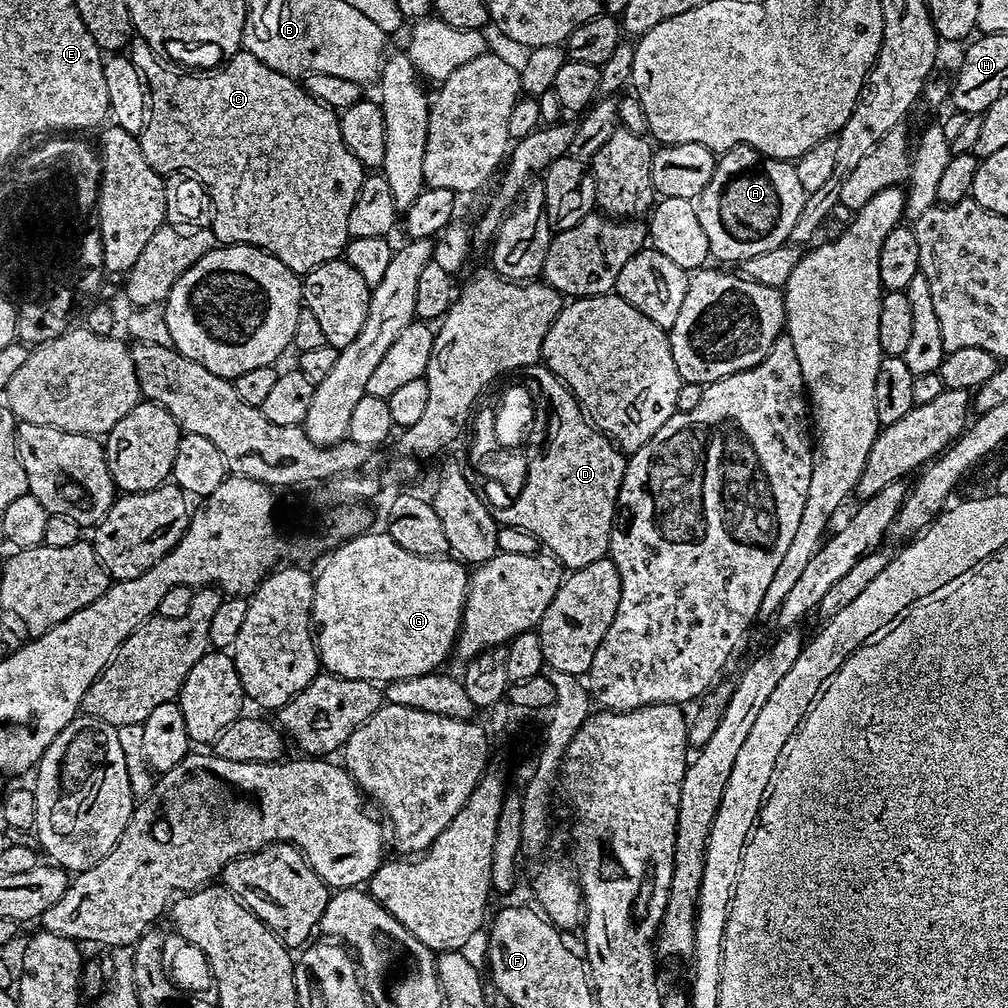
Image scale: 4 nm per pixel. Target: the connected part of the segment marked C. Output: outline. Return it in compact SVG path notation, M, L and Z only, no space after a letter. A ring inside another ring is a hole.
M133 35L130 41L130 55L134 66L138 66L138 70L144 76L145 84L150 86L148 121L144 131L138 137L142 154L146 162L150 162L152 169L158 173L169 174L187 170L204 184L212 196L215 208L211 229L215 233L215 239L221 245L251 244L254 248L263 248L271 256L279 258L291 272L297 274L307 274L326 262L343 257L344 247L350 239L348 234L350 206L354 206L358 198L358 190L364 181L366 169L358 162L358 158L349 150L344 141L340 129L340 117L333 109L326 107L321 100L316 100L299 79L293 78L289 73L279 72L266 66L247 50L235 52L215 70L181 70L166 62L165 57L157 54L141 36Z

